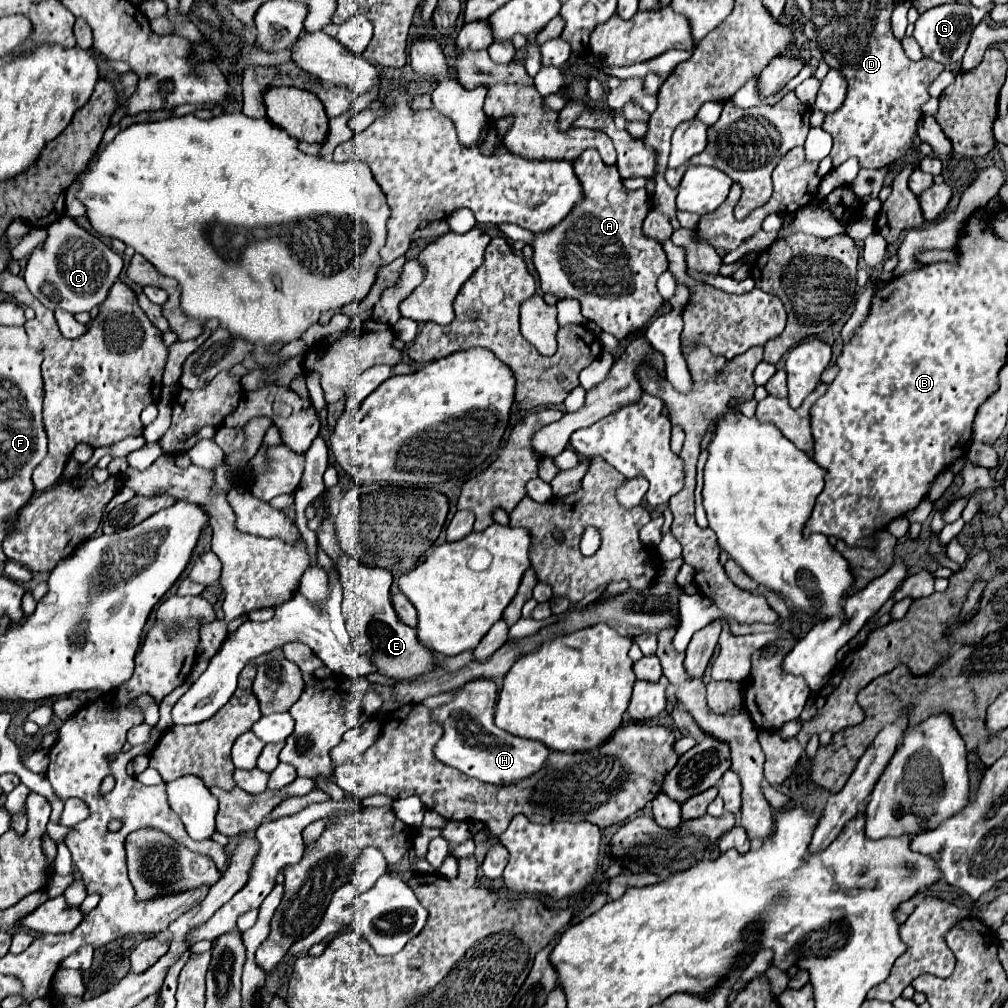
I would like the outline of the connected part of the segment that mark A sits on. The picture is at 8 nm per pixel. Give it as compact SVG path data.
M586 149L574 161L574 171L582 181L586 197L582 205L578 205L578 209L574 209L574 213L570 213L570 217L566 217L562 225L558 225L558 229L536 235L532 243L532 259L544 293L552 293L558 299L578 299L582 303L584 317L588 321L594 321L602 331L612 333L620 341L644 327L665 303L658 293L656 281L664 271L668 271L668 259L662 245L656 239L644 237L642 233L642 221L650 211L646 189L628 191L622 183L618 167L602 163L596 149Z

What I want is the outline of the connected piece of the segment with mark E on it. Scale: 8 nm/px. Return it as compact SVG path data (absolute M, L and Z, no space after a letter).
M328 519L318 529L318 543L336 561L336 569L340 573L340 583L344 587L342 609L344 609L346 629L352 639L352 649L362 655L368 655L372 665L376 667L376 673L396 681L414 681L420 675L434 671L438 667L436 653L418 639L414 627L404 625L398 619L398 613L392 607L390 571L378 567L366 567L358 559L344 555L338 549L338 539L334 537L334 527Z

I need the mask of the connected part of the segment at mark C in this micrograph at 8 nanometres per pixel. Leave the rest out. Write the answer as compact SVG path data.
M64 215L48 227L48 239L44 245L32 251L24 271L24 281L32 295L48 309L80 313L92 311L106 299L108 289L122 271L122 265L122 257L112 247L82 229L72 217Z

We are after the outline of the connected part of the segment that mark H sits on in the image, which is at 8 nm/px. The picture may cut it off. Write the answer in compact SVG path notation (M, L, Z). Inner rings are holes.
M476 679L460 687L454 701L448 705L434 709L434 721L442 723L444 735L434 747L434 755L438 761L458 767L462 773L476 777L486 783L496 785L508 785L518 783L522 779L532 777L536 771L540 771L548 757L550 749L532 739L514 739L514 735L502 731L494 723L494 703L496 703L496 685L490 679Z

